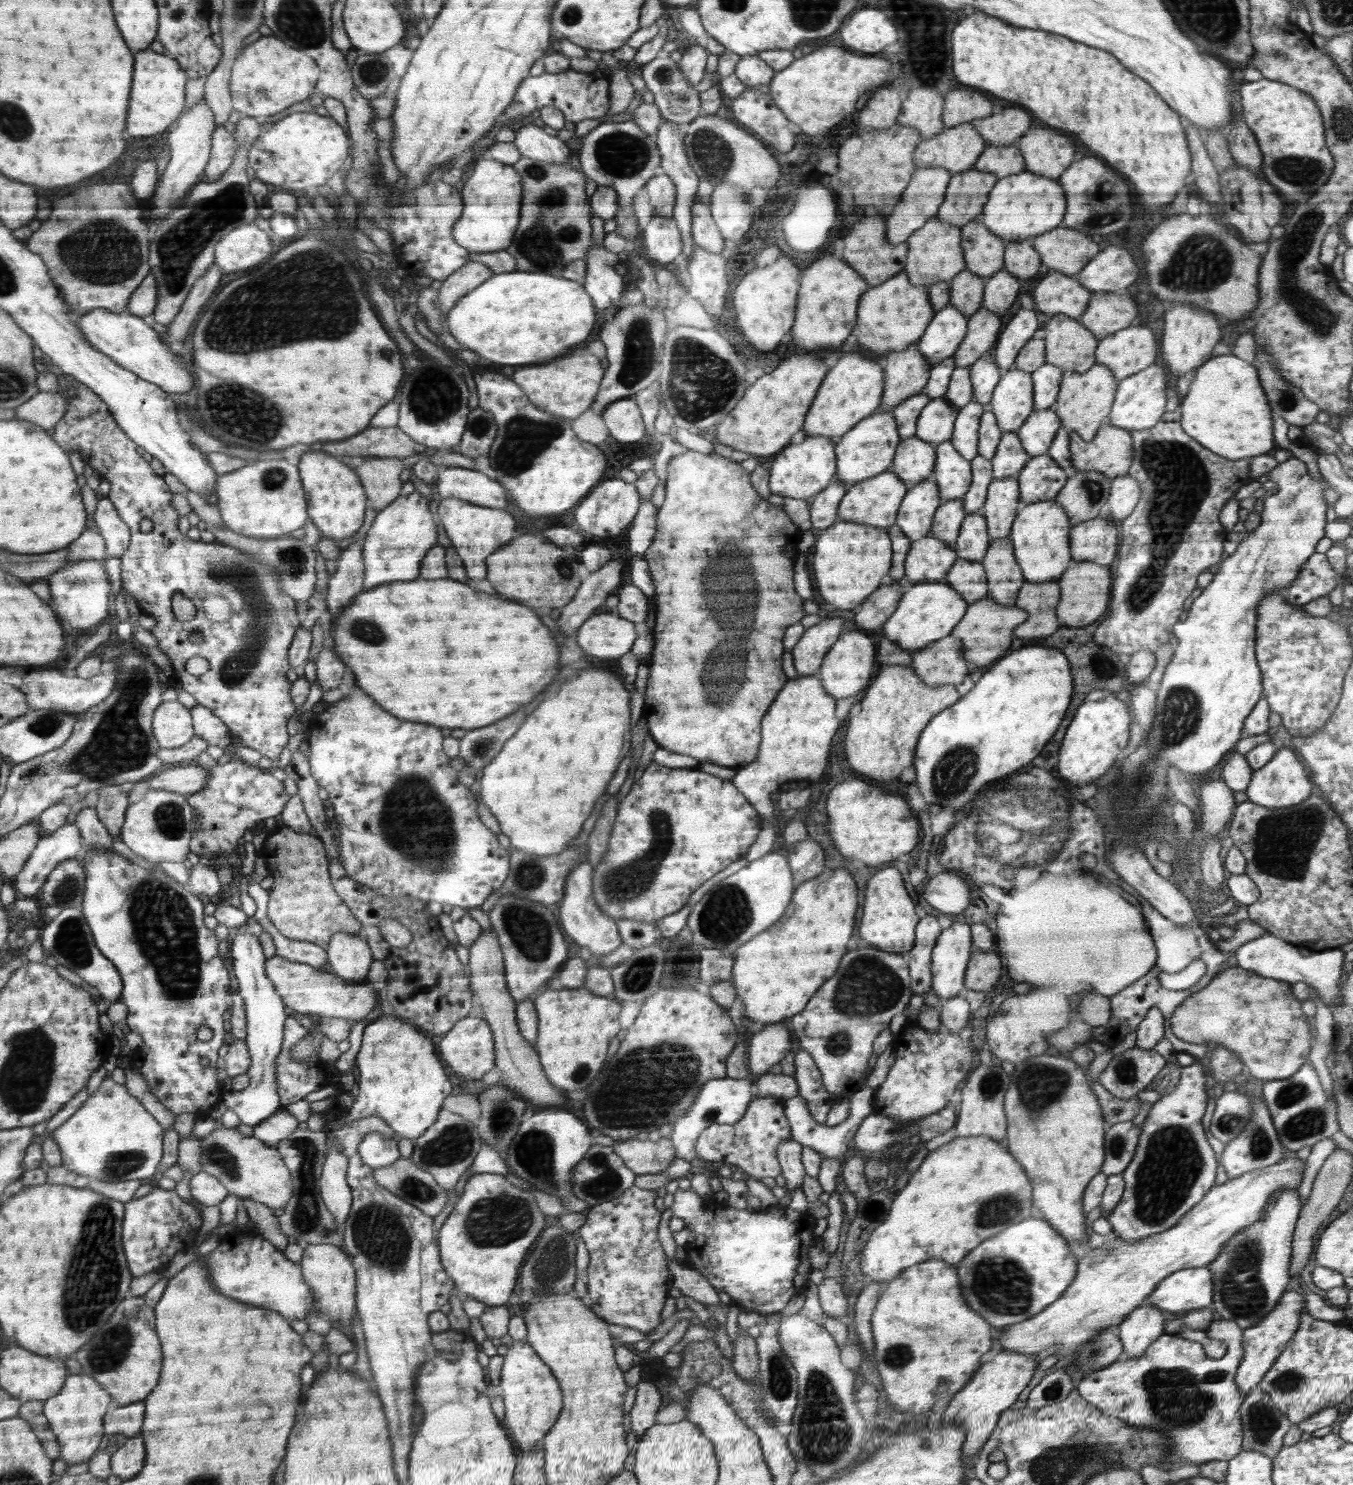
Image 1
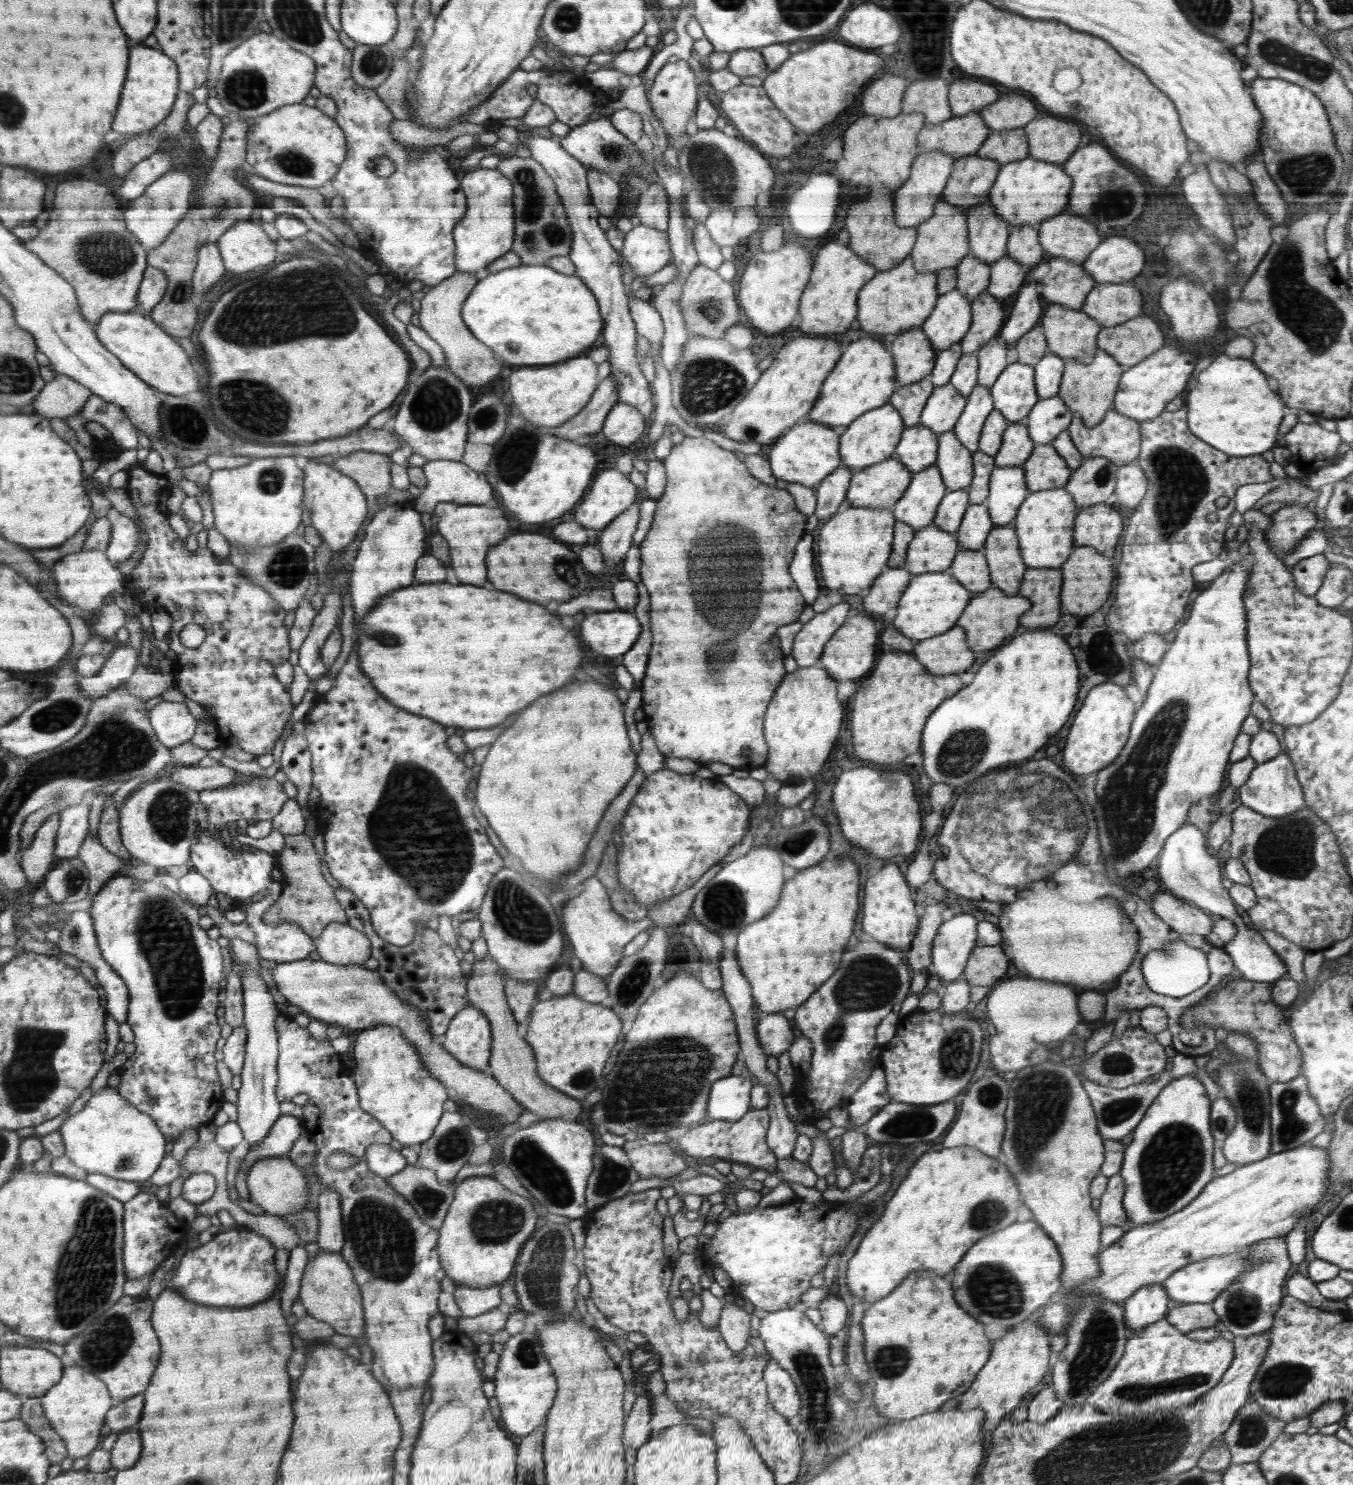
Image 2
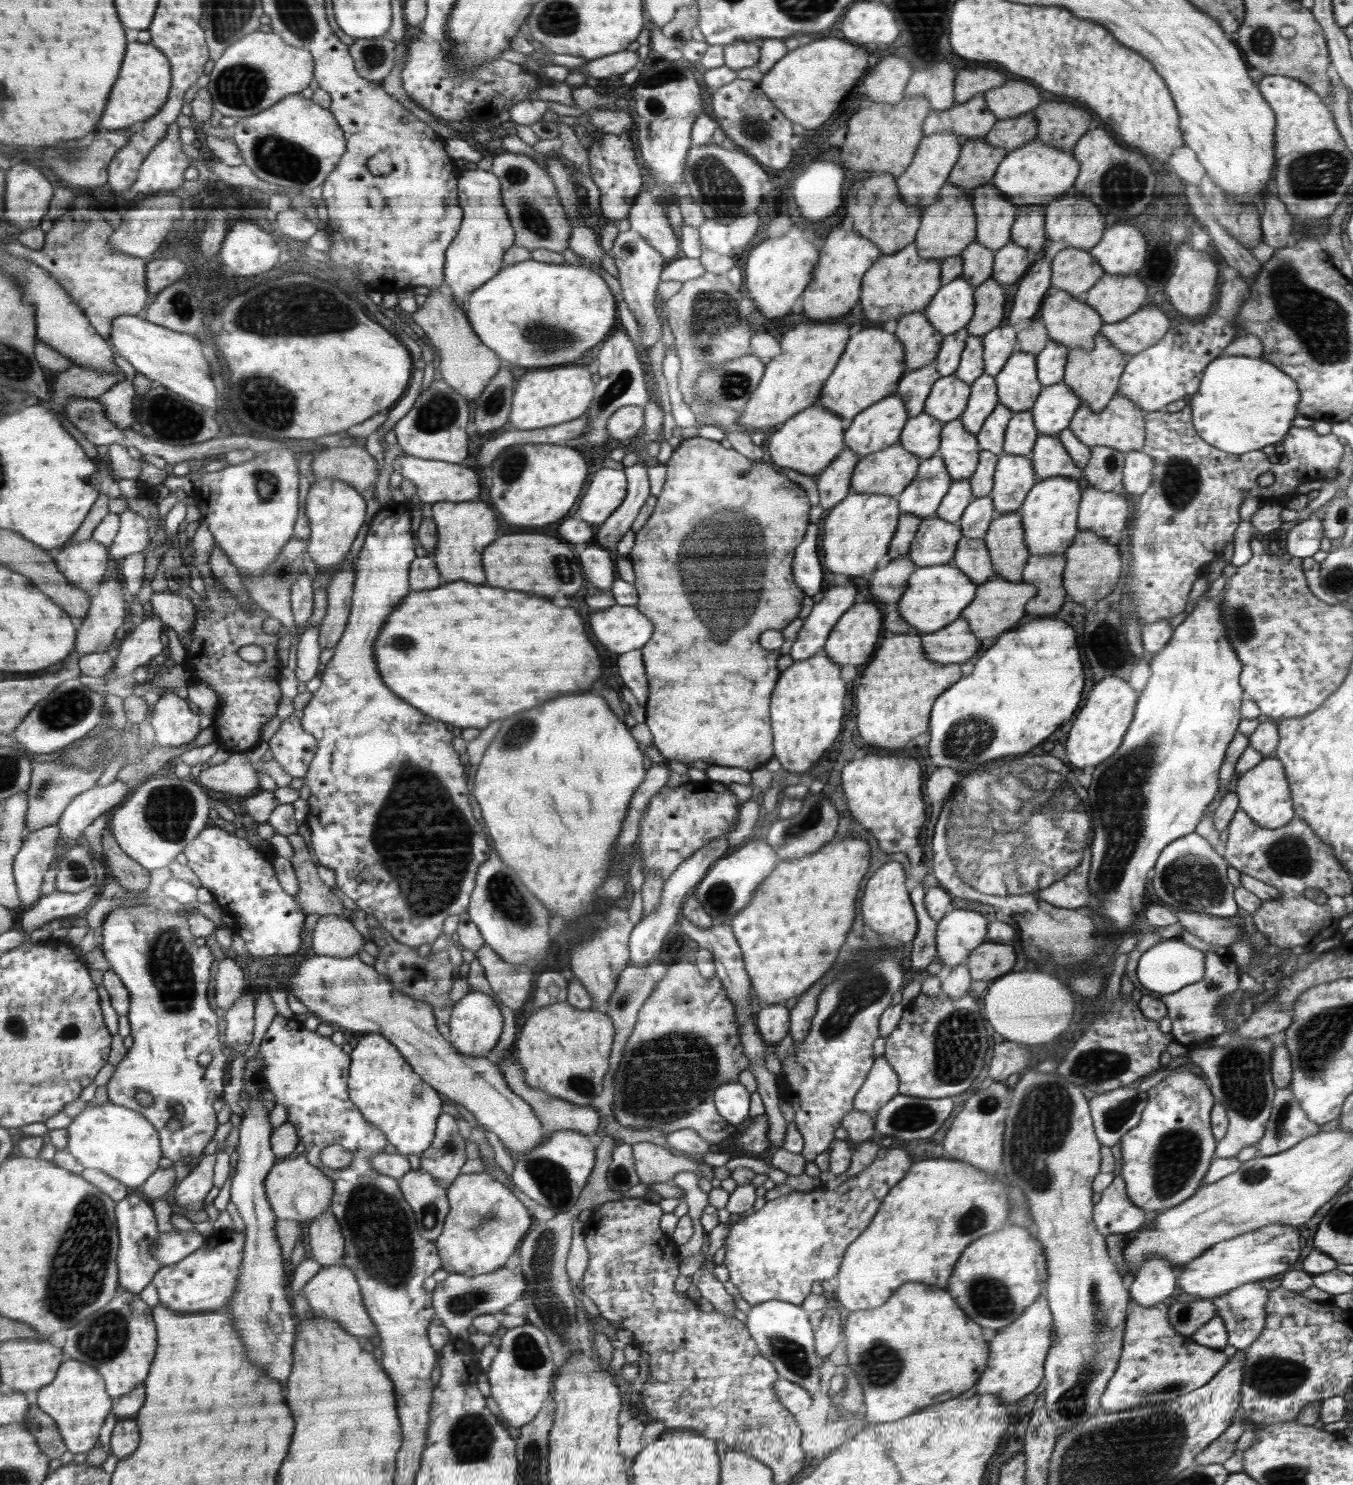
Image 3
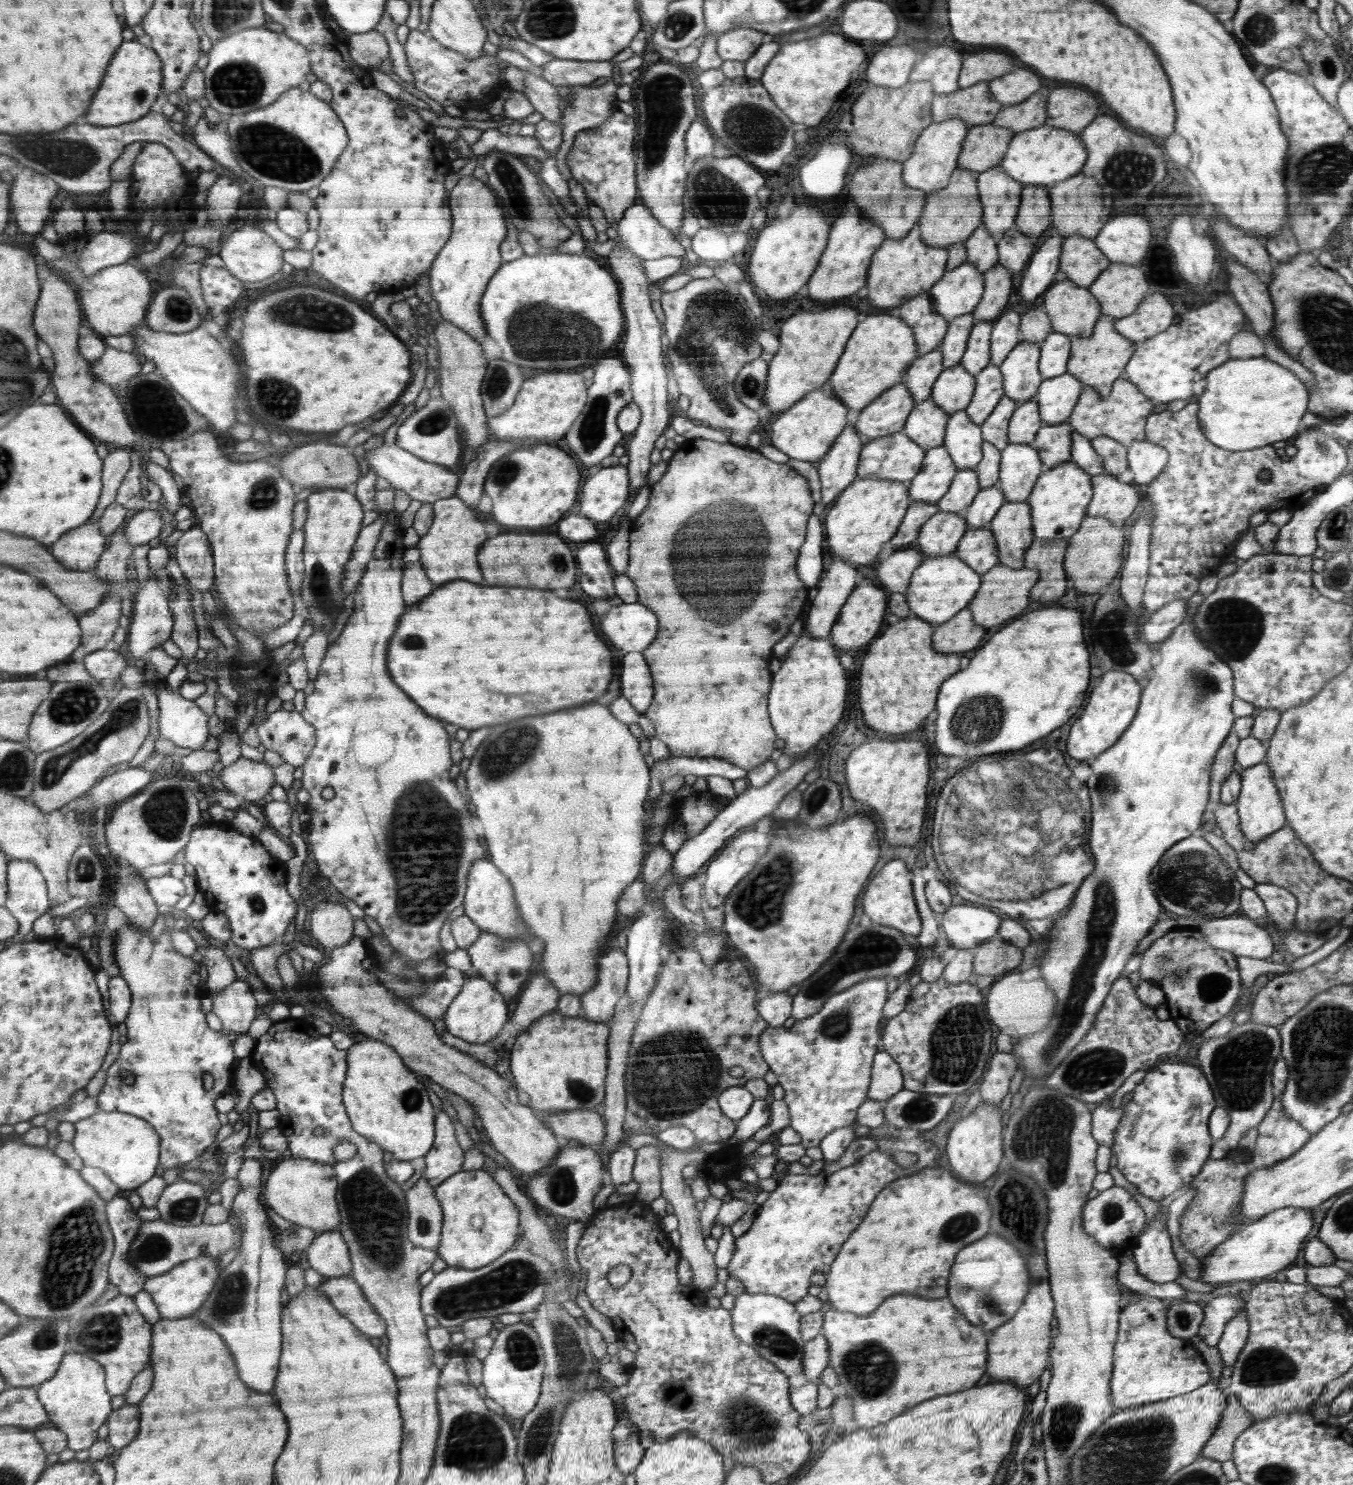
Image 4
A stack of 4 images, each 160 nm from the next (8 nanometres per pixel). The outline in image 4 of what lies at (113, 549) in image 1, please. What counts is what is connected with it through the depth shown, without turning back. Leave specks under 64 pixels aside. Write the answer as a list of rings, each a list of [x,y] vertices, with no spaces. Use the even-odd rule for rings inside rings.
[[[150,508],[138,511],[138,514],[128,521],[125,535],[137,547],[152,542],[158,536],[161,537],[162,528],[165,526],[166,523],[162,520],[162,514],[156,509]]]

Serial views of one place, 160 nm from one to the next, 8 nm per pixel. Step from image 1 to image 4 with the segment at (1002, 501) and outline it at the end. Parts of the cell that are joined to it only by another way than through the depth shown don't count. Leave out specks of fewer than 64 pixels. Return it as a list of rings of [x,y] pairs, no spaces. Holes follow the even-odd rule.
[[[1009,443],[1001,450],[997,485],[1005,493],[1007,502],[1028,500],[1042,474],[1044,464],[1032,444]]]

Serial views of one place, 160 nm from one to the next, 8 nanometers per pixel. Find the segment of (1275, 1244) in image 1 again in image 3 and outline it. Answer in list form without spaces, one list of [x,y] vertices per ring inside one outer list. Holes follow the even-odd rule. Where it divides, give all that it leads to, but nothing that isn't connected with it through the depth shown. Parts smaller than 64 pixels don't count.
[[[1260,1281],[1245,1283],[1242,1287],[1228,1291],[1220,1297],[1213,1297],[1213,1304],[1218,1316],[1226,1325],[1228,1333],[1227,1344],[1234,1346],[1238,1351],[1244,1351],[1259,1336],[1266,1324],[1266,1301],[1268,1301],[1269,1290],[1261,1287]]]

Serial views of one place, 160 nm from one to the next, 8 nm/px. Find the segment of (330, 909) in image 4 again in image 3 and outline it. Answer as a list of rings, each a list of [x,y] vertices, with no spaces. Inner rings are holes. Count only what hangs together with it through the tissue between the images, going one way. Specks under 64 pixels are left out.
[[[322,915],[312,936],[312,948],[318,956],[350,957],[365,946],[361,932],[344,916]]]

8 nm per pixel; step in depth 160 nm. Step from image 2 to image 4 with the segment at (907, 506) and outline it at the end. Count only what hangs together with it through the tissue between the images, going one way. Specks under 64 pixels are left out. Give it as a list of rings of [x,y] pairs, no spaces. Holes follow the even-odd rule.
[[[939,446],[925,451],[924,466],[909,481],[910,497],[915,501],[937,503],[946,492],[954,475],[959,471],[947,448]]]

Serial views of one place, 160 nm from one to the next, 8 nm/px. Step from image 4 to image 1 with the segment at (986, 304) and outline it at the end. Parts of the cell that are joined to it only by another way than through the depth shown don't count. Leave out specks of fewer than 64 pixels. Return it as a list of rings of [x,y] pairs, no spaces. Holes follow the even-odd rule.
[[[982,307],[969,318],[968,334],[964,338],[961,347],[953,356],[956,366],[972,366],[984,352],[994,346],[998,332],[1002,328],[1002,320],[998,314],[990,312]]]

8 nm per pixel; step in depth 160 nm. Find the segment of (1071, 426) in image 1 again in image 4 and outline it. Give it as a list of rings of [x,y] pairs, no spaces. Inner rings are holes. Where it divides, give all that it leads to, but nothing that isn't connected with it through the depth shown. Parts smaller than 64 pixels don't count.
[[[1101,316],[1093,328],[1093,335],[1073,338],[1071,341],[1071,354],[1067,362],[1067,373],[1076,376],[1084,388],[1094,388],[1101,396],[1108,396],[1113,384],[1121,378],[1124,367],[1134,355],[1137,344],[1116,332],[1114,324],[1117,320],[1110,316]]]

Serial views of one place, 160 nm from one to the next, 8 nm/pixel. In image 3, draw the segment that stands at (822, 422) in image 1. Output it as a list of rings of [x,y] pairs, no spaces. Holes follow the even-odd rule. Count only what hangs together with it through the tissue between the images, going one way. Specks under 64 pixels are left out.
[[[876,326],[854,334],[854,340],[850,340],[845,352],[842,364],[838,364],[838,372],[833,371],[825,383],[818,403],[830,412],[852,420],[865,408],[896,393],[900,380],[906,374],[907,350],[896,333],[888,333],[882,326]]]

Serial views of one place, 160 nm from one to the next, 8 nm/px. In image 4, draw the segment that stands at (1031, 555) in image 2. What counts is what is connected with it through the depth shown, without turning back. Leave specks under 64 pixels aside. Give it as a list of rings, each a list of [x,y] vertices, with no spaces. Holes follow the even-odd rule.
[[[1072,459],[1044,472],[1037,480],[1028,503],[1031,508],[1032,532],[1036,538],[1054,540],[1070,538],[1081,526],[1093,498],[1092,475]]]

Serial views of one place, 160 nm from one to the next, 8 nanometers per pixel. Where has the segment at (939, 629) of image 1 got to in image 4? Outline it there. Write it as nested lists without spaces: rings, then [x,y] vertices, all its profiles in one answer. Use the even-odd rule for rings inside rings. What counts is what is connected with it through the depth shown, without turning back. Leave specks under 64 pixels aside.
[[[954,553],[926,557],[912,574],[910,588],[905,592],[906,602],[914,616],[922,616],[922,620],[930,620],[930,624],[944,624],[968,606],[968,602],[979,591],[981,583],[981,574]]]

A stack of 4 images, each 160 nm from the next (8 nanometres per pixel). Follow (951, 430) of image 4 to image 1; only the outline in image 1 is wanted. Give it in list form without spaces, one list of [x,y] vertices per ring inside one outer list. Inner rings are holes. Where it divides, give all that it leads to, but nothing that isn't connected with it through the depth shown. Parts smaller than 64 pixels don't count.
[[[950,440],[938,444],[936,451],[936,466],[932,474],[937,477],[942,502],[963,497],[972,478],[970,460],[963,457]]]

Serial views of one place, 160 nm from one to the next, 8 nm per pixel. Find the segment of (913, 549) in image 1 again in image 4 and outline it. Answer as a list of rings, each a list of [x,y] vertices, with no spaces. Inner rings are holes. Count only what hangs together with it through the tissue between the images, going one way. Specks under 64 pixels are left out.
[[[967,509],[960,512],[942,512],[933,514],[920,529],[917,546],[926,556],[948,556],[960,546],[960,540],[969,530],[965,516]]]

